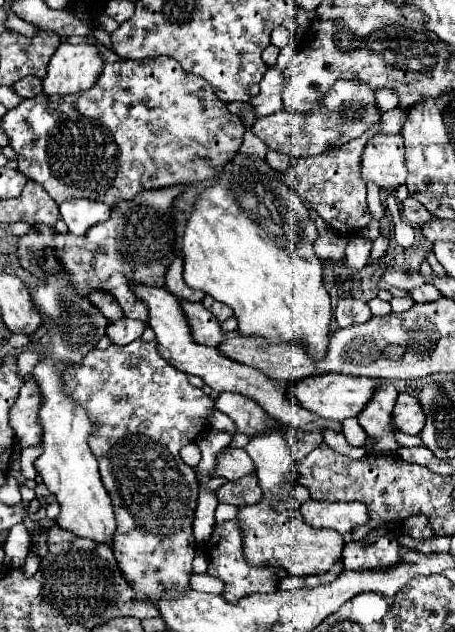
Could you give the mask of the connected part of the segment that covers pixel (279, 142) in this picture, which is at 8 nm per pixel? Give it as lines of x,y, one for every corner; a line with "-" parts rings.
337,80
333,92
325,96
311,114
291,114
291,112
275,112
273,116
259,118
251,130
257,134
271,150
285,152
291,158
313,156
325,152
329,144
345,144
365,132
369,124
377,124
379,112
375,108
375,92
373,88
365,88
365,84
353,84
349,80

